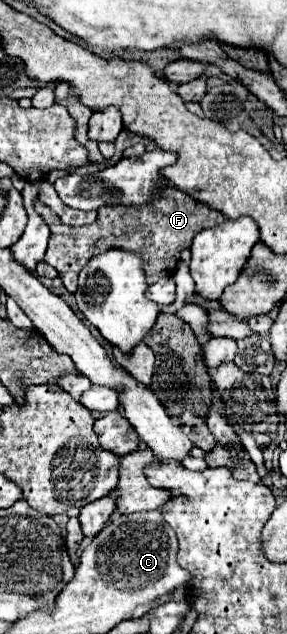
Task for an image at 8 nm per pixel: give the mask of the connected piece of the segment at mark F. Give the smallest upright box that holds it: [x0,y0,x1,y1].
[33,187,225,293]

